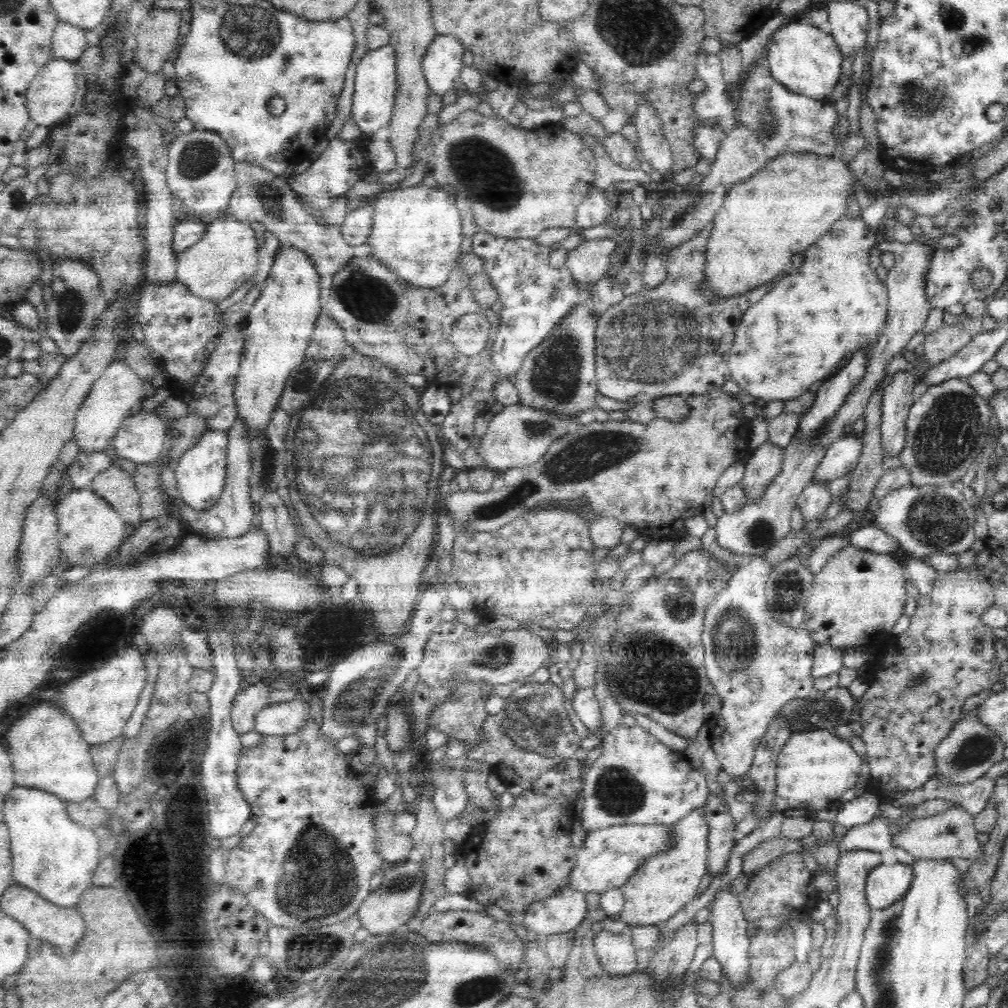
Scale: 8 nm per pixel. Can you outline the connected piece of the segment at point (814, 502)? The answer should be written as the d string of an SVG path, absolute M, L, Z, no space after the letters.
M810 481L798 497L797 504L804 522L821 519L827 506L832 502L832 492L828 481Z

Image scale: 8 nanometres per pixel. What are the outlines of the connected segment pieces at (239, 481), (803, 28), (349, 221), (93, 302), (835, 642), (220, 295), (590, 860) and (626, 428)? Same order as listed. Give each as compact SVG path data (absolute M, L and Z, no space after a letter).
M236 417L234 424L226 431L228 437L227 446L227 473L223 492L218 498L218 502L210 510L206 512L198 512L190 508L179 496L177 490L177 480L175 477L175 469L171 465L163 462L157 464L160 471L159 482L164 494L169 498L169 511L180 514L185 521L188 531L199 533L206 541L222 539L222 538L238 538L242 534L246 534L247 530L252 527L252 518L257 511L257 507L250 499L250 483L249 476L251 470L250 458L250 442L254 435L246 429L244 421L240 417Z
M800 16L784 24L770 38L763 54L768 60L771 75L788 90L814 99L830 100L839 82L842 52L830 33L809 25Z
M375 198L364 203L361 207L351 210L344 218L344 222L338 226L347 244L359 246L368 241L370 230L372 230L374 201Z
M76 259L54 260L52 282L52 299L47 304L47 336L56 344L58 353L65 358L74 356L84 342L92 336L92 329L103 309L100 291L100 279L90 269L90 265Z
M848 545L832 555L828 564L814 575L812 590L805 604L802 628L806 629L818 645L838 649L869 644L880 637L889 637L896 621L902 616L906 604L904 582L908 579L906 568L889 554L880 554Z
M224 215L214 220L200 240L177 254L176 280L201 299L222 301L257 272L259 245L248 221Z
M620 824L588 832L582 847L576 850L576 866L569 887L578 892L604 893L621 887L644 864L646 857L673 845L670 824Z
M722 389L704 395L686 398L689 406L687 417L680 422L656 417L647 423L626 419L623 421L593 421L579 424L574 430L550 444L542 458L534 464L498 472L492 486L485 491L466 489L452 492L443 498L441 510L445 510L456 527L478 532L492 532L516 520L526 511L537 509L551 502L578 500L592 508L593 516L615 518L622 526L636 528L646 540L670 540L677 542L686 534L685 520L702 515L704 504L714 490L721 474L732 466L732 454L746 450L746 442L740 440L740 424L744 420L743 404Z

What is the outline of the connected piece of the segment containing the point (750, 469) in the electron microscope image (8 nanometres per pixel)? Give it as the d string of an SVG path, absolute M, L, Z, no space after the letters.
M766 440L762 446L752 450L751 458L745 463L745 473L741 480L747 500L760 498L772 480L782 470L785 449L774 446Z

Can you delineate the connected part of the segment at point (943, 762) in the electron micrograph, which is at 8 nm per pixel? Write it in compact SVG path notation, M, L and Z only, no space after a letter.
M970 710L968 714L961 716L958 724L952 728L952 732L934 750L934 759L936 759L934 776L954 786L974 782L974 780L985 777L1002 760L1005 760L1005 747L1005 743L980 721L978 711Z

